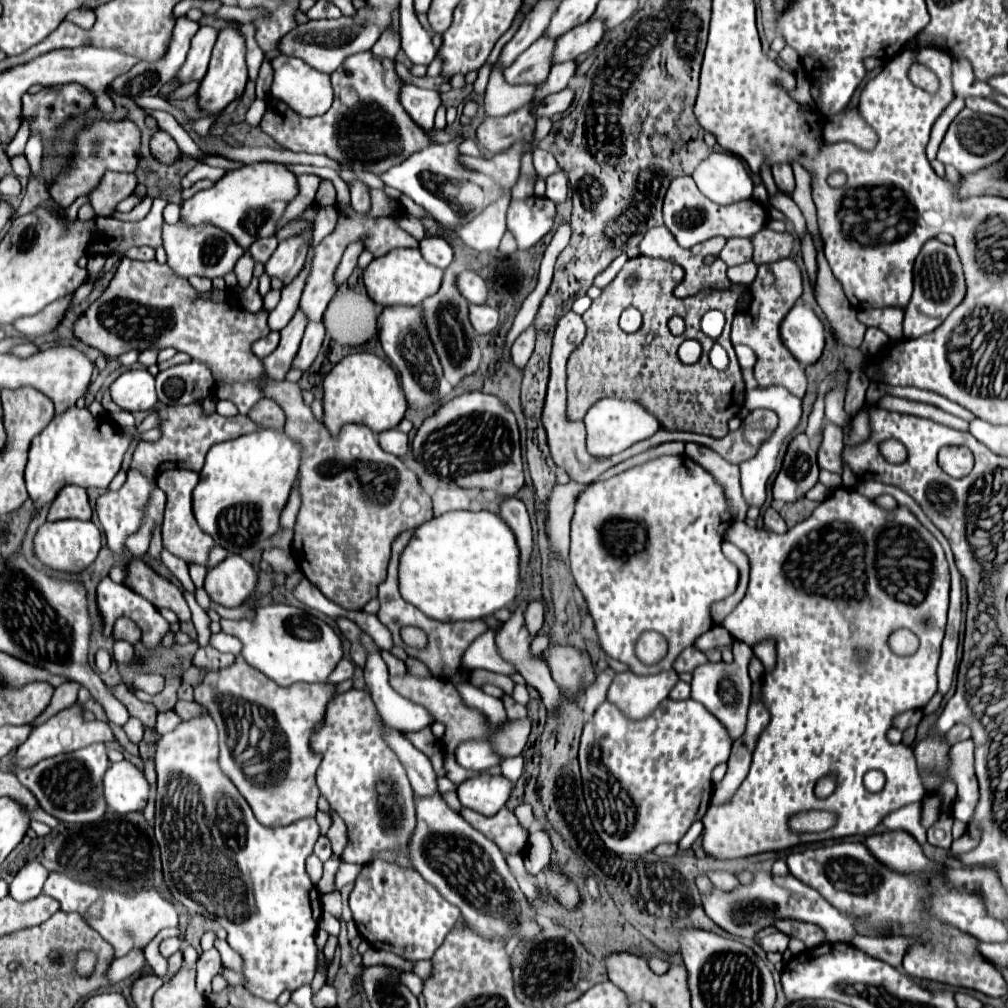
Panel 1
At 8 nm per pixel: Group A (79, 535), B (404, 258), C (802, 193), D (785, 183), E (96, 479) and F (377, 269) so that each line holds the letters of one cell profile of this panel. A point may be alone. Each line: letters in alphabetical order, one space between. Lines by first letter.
A
B F
C
D
E

